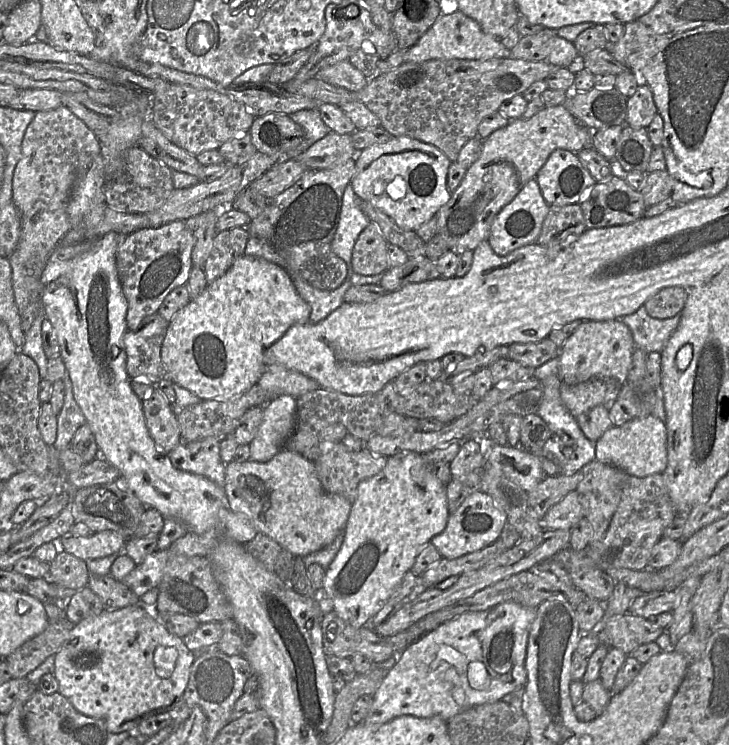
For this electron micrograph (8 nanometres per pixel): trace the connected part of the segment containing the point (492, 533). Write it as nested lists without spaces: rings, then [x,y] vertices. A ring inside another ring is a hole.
[[[473,490],[462,504],[449,514],[445,529],[431,538],[430,543],[442,558],[455,559],[476,552],[496,541],[506,523],[507,517],[504,510],[492,497],[481,490]]]

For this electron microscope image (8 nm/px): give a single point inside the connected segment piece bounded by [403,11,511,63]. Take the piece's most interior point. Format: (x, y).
(453, 36)

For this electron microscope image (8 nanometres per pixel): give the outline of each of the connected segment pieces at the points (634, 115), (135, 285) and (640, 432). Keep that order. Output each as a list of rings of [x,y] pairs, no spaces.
[[[647,85],[638,86],[636,92],[627,100],[625,124],[632,128],[646,128],[657,113],[653,95]]]
[[[184,220],[138,229],[123,238],[116,253],[116,266],[128,302],[128,330],[136,329],[145,317],[157,313],[165,297],[173,289],[188,283],[194,245],[193,230]]]
[[[649,414],[621,426],[613,425],[595,442],[595,454],[597,461],[618,467],[631,476],[663,474],[667,467],[666,423]]]

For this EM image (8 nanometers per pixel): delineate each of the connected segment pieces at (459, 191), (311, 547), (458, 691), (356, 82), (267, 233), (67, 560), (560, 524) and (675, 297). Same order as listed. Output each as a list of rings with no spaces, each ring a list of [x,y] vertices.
[[[565,105],[545,107],[528,120],[517,119],[506,127],[493,132],[483,140],[480,157],[467,168],[466,174],[457,189],[451,193],[449,201],[436,213],[437,230],[450,251],[456,254],[473,251],[482,241],[487,241],[494,217],[518,194],[522,187],[534,179],[549,155],[556,149],[573,153],[593,147],[593,132],[581,125],[566,109]]]
[[[287,449],[267,462],[232,462],[225,466],[226,506],[245,518],[294,557],[305,557],[329,546],[344,531],[351,502],[324,490],[314,462]]]
[[[504,602],[485,611],[462,614],[425,634],[398,654],[397,662],[372,695],[372,704],[363,723],[382,724],[401,715],[439,716],[448,720],[467,708],[498,701],[505,694],[525,686],[529,629],[535,615],[536,608]]]
[[[348,60],[326,66],[320,69],[314,77],[350,91],[360,91],[368,84],[368,78]]]
[[[355,159],[333,168],[308,169],[291,187],[269,199],[262,213],[247,226],[249,236],[259,239],[281,256],[284,261],[283,268],[289,273],[293,282],[294,279],[302,279],[317,289],[334,290],[345,281],[346,263],[334,254],[331,243],[339,222],[343,192],[354,174]]]
[[[60,551],[49,566],[48,581],[57,587],[76,592],[88,586],[89,571],[84,560]]]
[[[574,490],[548,510],[540,521],[540,526],[551,530],[571,529],[583,517],[583,507],[577,491]]]
[[[681,286],[665,287],[650,297],[643,306],[653,318],[673,318],[681,313],[687,295],[687,289]]]

